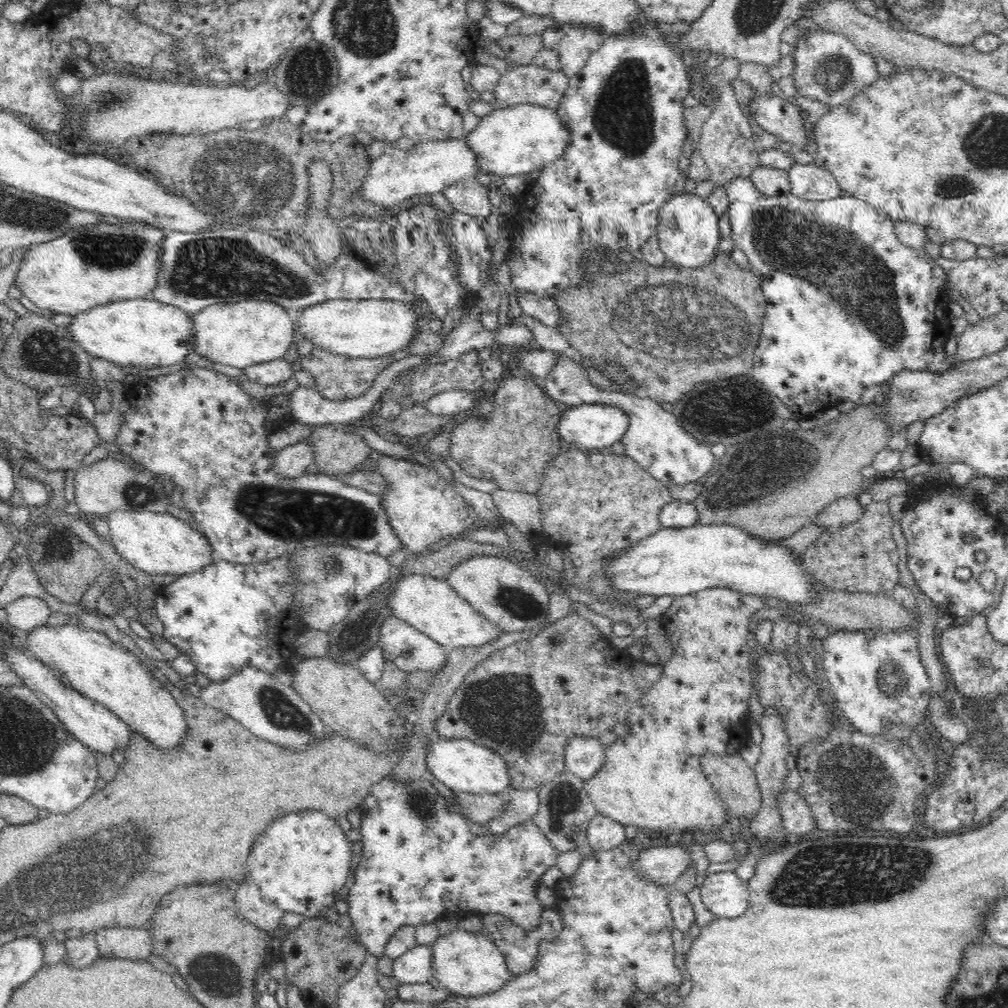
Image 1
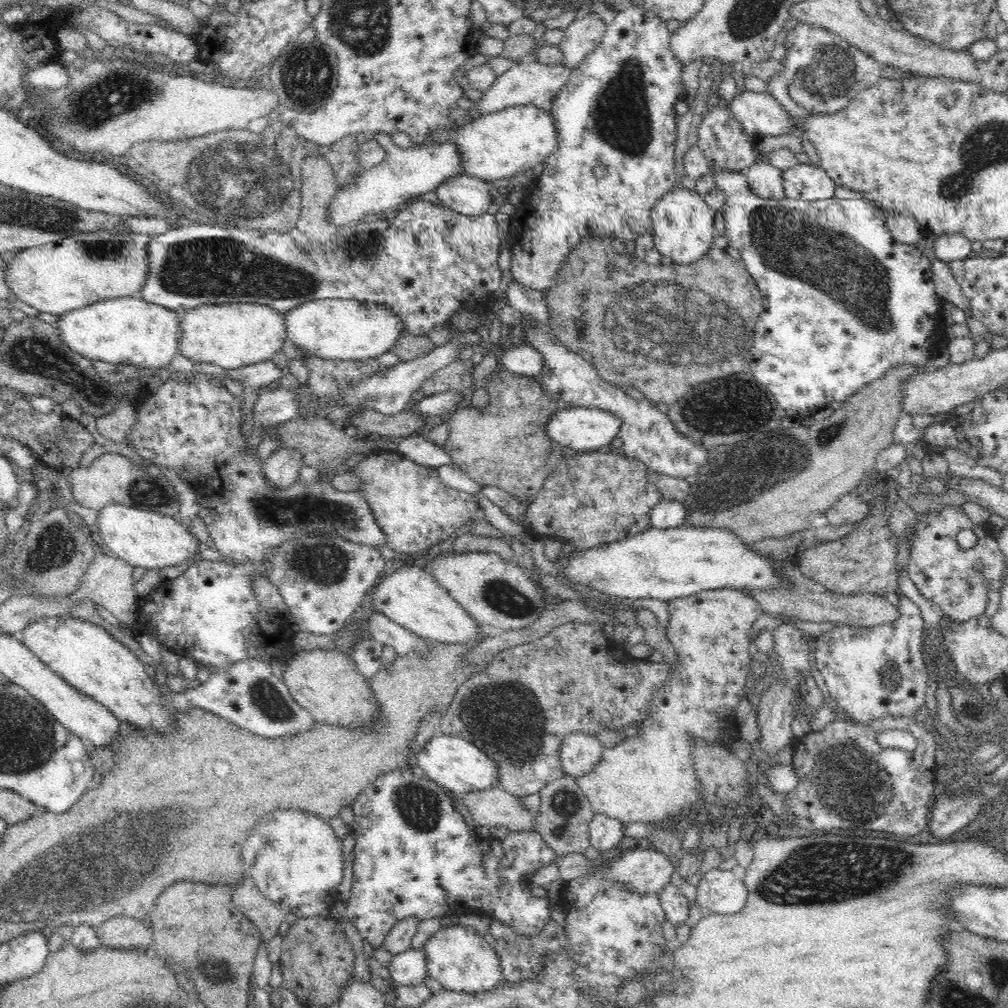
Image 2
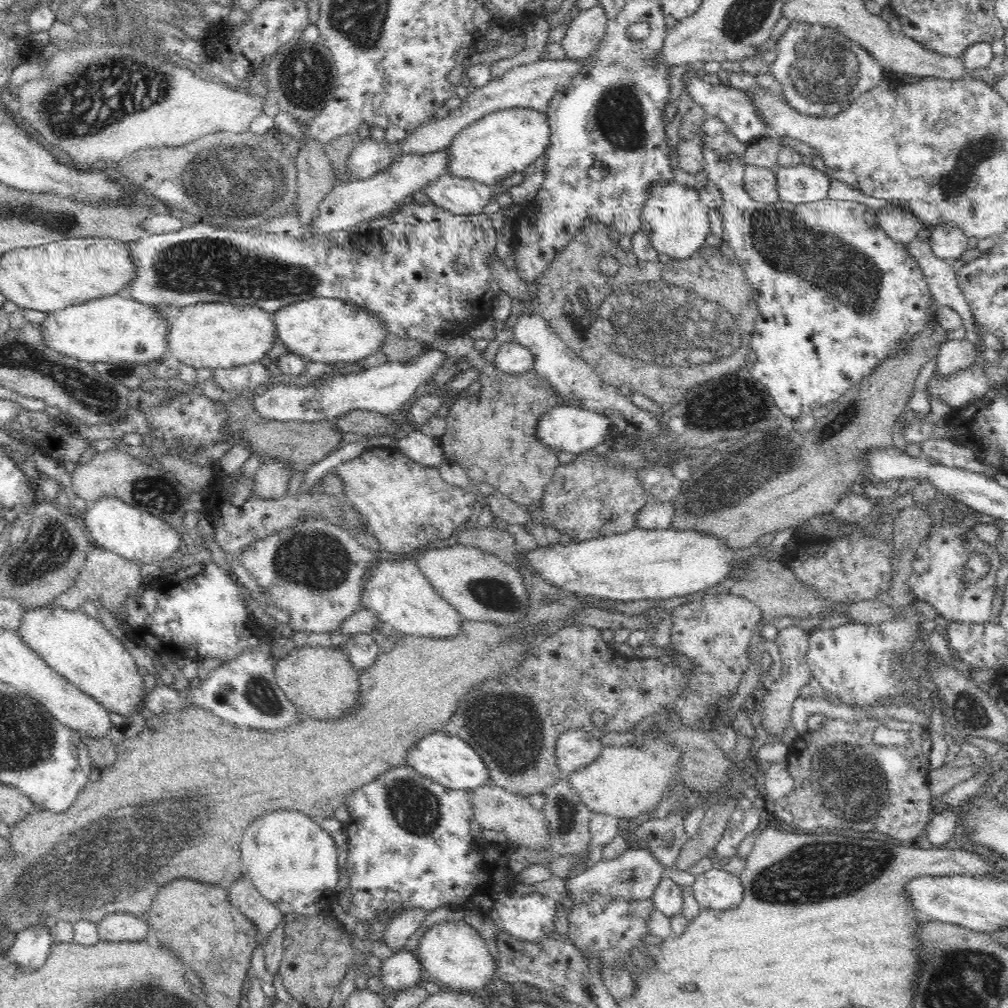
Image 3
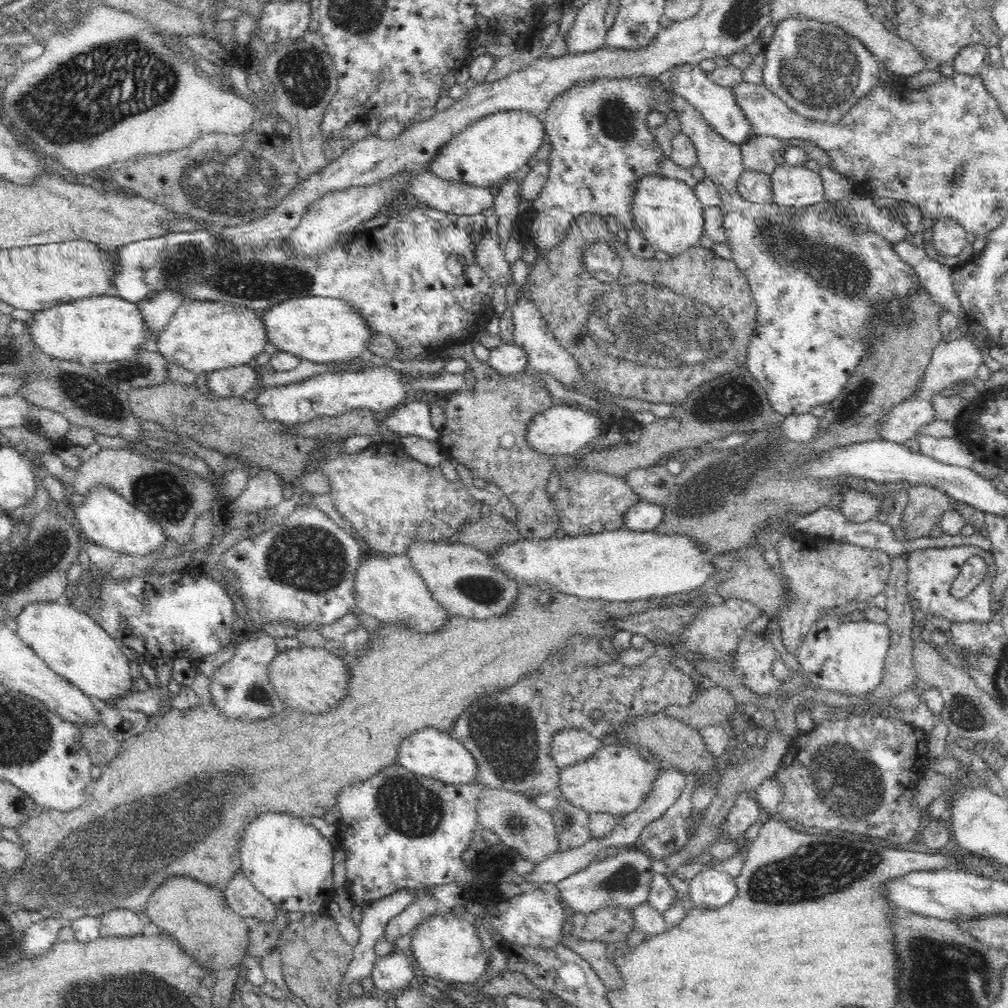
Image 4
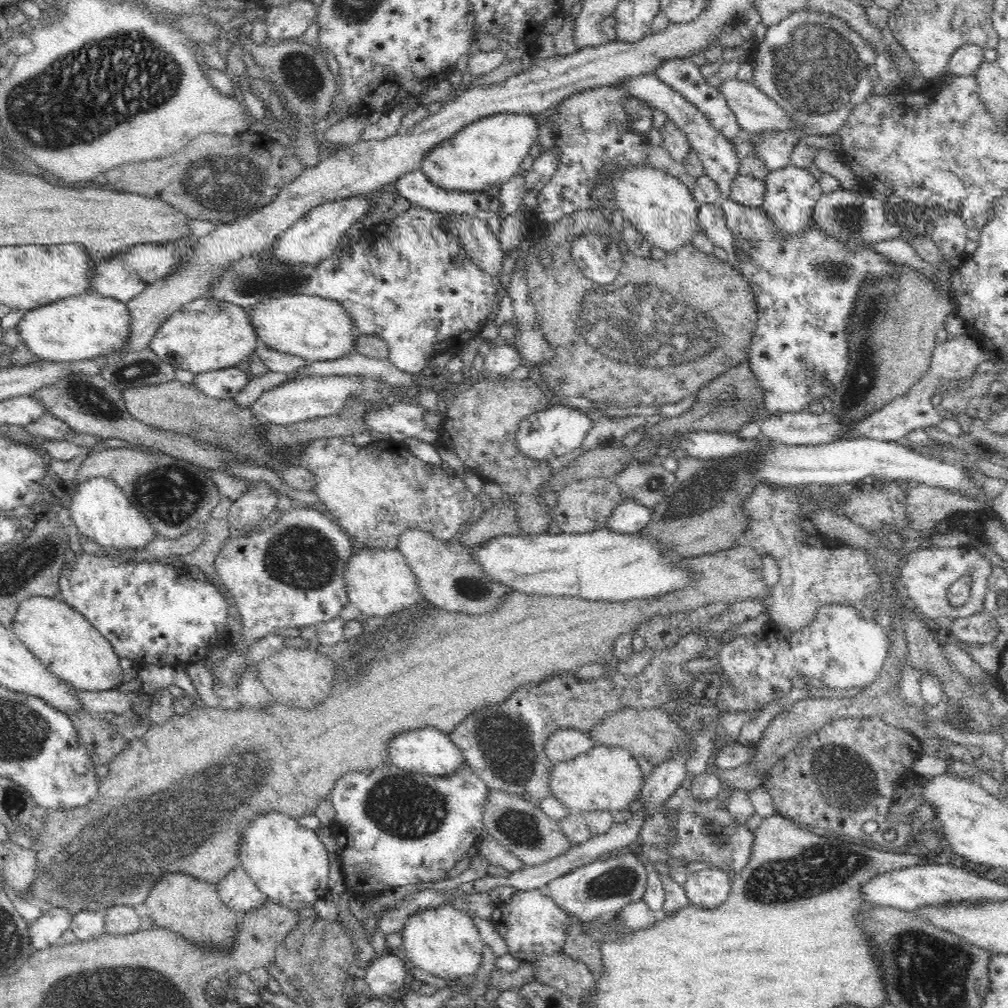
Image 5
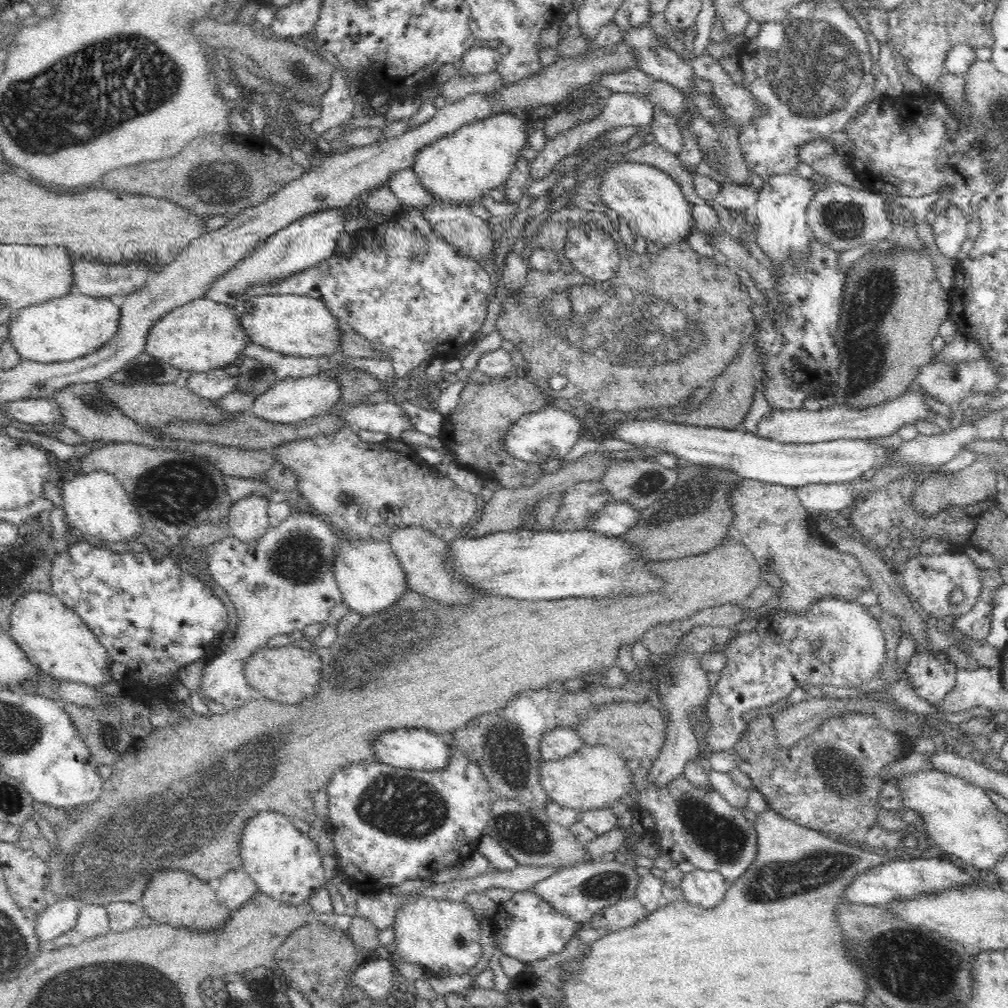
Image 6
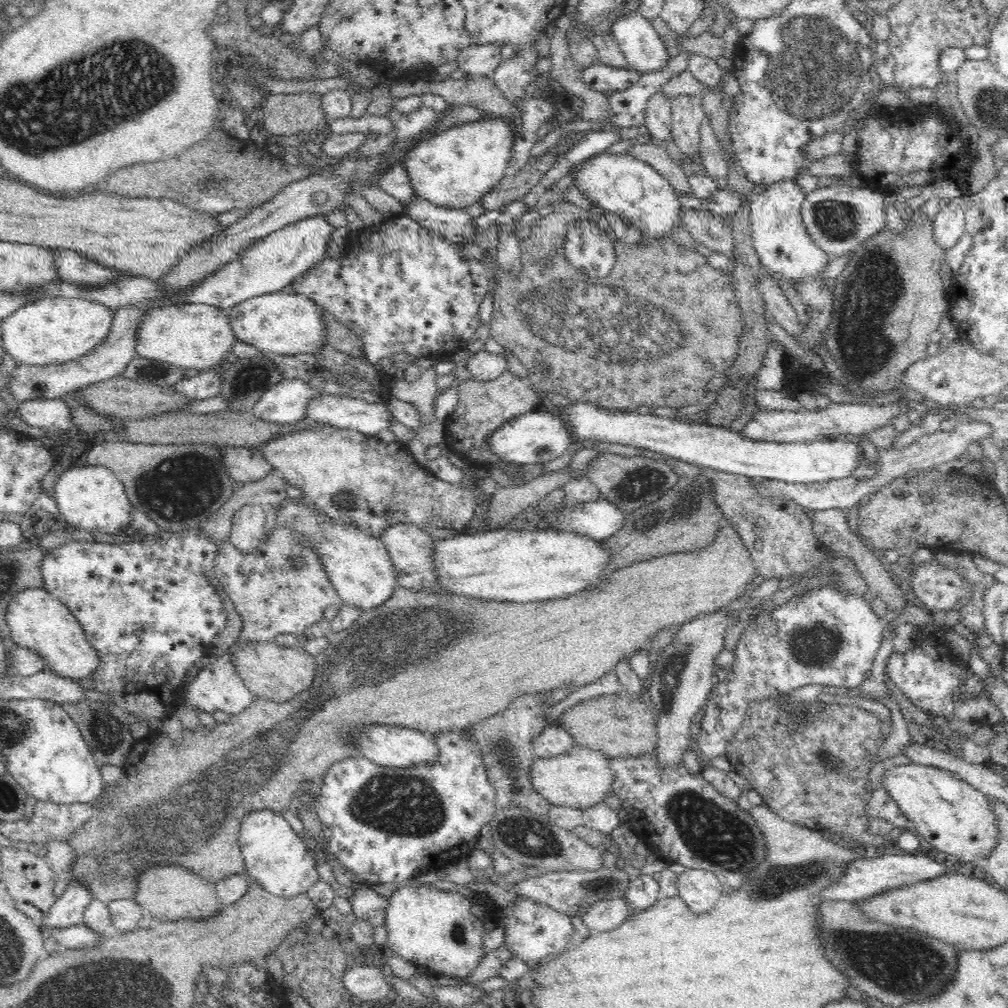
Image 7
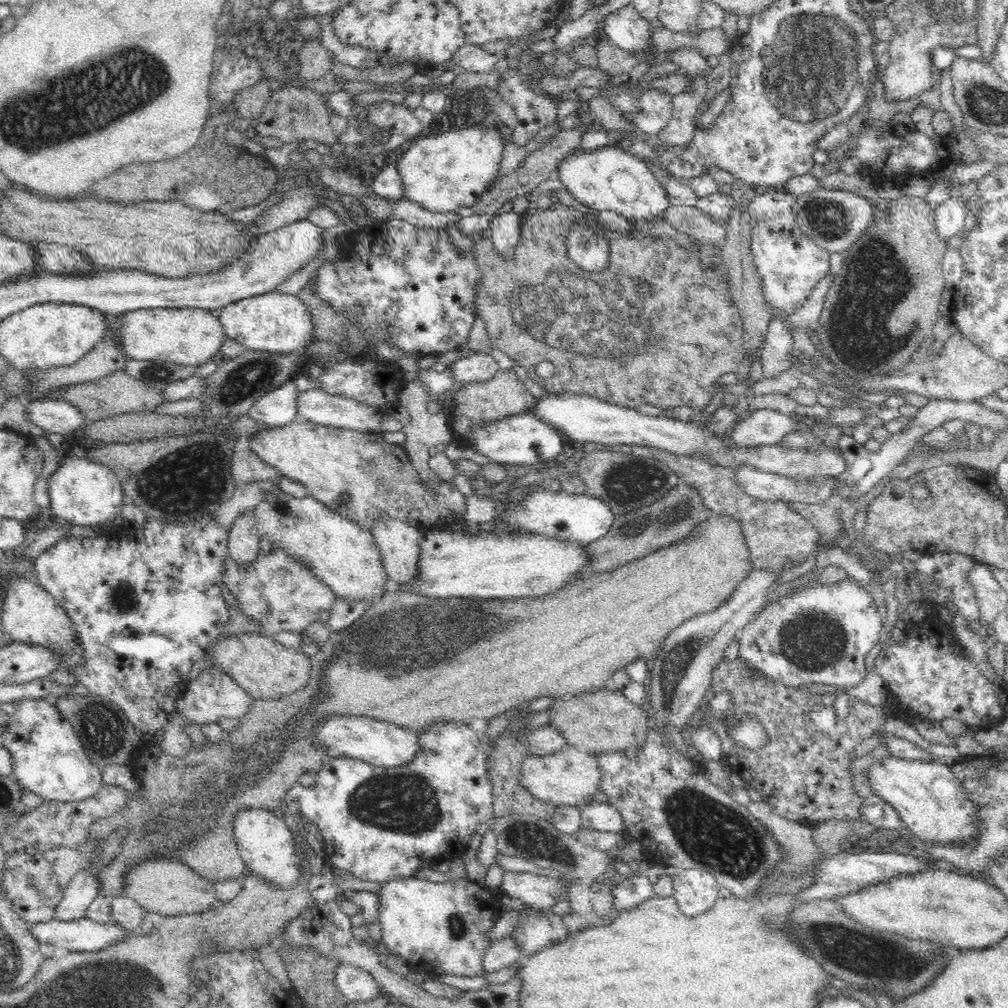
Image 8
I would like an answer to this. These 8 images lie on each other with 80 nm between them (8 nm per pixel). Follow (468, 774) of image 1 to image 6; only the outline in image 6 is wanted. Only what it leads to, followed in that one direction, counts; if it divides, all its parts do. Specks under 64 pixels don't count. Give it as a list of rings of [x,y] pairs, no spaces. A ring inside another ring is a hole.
[[[399,728],[381,732],[373,741],[372,749],[378,763],[394,768],[410,770],[438,770],[444,768],[450,760],[450,747],[445,737],[424,729]]]

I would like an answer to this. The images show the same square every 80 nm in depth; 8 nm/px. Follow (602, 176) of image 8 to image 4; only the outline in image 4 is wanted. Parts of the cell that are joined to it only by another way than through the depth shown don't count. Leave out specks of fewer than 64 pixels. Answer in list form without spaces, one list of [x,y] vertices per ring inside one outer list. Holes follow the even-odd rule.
[[[659,174],[642,176],[632,198],[633,224],[638,226],[650,250],[662,250],[670,256],[682,254],[690,247],[699,246],[704,235],[704,205],[698,201],[693,188],[674,178]]]

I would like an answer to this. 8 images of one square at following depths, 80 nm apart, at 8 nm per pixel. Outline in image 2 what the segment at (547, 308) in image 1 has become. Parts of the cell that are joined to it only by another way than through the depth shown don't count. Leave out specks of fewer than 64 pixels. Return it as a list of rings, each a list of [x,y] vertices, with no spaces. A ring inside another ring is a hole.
[[[516,281],[514,286],[508,286],[506,291],[508,304],[512,305],[514,310],[528,315],[539,324],[549,324],[547,302],[542,291],[527,288]]]

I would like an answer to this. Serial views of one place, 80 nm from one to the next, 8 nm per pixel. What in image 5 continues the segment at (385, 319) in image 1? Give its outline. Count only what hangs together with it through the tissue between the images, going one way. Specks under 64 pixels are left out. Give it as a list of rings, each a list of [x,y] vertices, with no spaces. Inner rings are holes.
[[[297,294],[267,298],[244,309],[251,318],[260,343],[286,354],[298,355],[307,361],[342,358],[353,352],[355,338],[360,335],[343,305],[327,298]]]

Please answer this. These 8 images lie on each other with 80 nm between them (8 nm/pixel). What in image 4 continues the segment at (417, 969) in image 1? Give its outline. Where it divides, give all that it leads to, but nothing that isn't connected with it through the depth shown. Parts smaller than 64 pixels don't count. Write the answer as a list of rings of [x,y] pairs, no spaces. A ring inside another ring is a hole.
[[[402,952],[378,956],[370,974],[375,984],[375,992],[385,996],[409,987],[414,978],[411,960],[410,955]]]

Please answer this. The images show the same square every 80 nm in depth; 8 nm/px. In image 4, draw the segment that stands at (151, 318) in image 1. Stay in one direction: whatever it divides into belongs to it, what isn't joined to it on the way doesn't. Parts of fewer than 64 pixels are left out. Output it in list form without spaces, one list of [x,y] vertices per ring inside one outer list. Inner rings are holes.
[[[113,295],[79,298],[46,310],[36,311],[32,321],[25,325],[34,344],[44,354],[58,360],[73,360],[86,364],[136,360],[144,351],[155,349],[157,342],[157,334],[149,332],[135,303]]]

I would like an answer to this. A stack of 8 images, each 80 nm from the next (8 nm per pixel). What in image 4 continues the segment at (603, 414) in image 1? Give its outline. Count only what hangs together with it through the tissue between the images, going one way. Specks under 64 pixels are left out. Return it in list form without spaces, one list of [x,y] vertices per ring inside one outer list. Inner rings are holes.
[[[556,404],[543,410],[532,418],[528,424],[525,439],[530,448],[546,454],[568,454],[573,455],[585,444],[592,441],[600,434],[602,418],[598,413],[594,413],[586,408],[577,407],[576,405]]]

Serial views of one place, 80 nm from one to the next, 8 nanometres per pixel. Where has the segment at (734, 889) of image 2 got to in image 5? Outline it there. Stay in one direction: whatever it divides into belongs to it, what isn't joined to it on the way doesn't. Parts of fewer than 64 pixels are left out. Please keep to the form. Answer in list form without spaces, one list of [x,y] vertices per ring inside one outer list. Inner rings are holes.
[[[711,868],[688,875],[683,887],[686,889],[690,904],[704,909],[713,909],[730,896],[731,881],[732,879],[724,870]]]

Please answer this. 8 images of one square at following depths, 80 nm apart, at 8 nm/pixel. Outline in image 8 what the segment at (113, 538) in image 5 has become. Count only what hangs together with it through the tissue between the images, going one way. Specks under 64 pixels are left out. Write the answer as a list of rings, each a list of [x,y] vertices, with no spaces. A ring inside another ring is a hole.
[[[66,457],[59,459],[59,468],[48,480],[51,512],[56,519],[64,524],[89,526],[97,528],[109,520],[115,520],[121,514],[124,505],[123,486],[116,473],[108,466],[85,458]]]

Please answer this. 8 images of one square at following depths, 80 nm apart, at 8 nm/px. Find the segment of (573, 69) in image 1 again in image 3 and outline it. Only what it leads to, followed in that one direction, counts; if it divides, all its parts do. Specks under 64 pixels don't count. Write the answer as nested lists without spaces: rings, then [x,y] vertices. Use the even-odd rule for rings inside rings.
[[[602,4],[582,9],[578,16],[569,21],[565,37],[561,40],[566,58],[586,59],[592,55],[607,28],[607,17]]]

